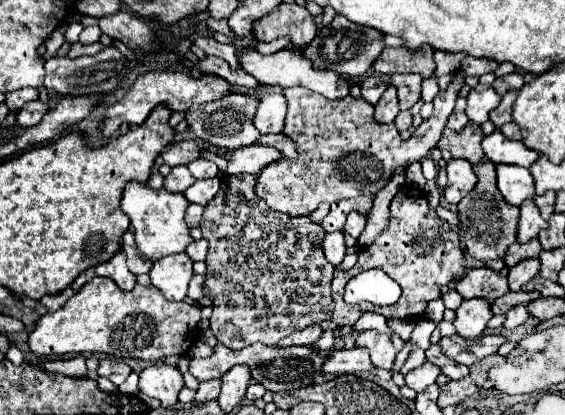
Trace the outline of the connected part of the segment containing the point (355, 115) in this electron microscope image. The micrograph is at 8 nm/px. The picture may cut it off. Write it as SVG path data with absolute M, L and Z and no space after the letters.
M460 71L452 77L454 83L434 97L434 113L430 119L426 119L408 141L400 139L394 125L374 121L374 105L366 103L362 97L356 99L348 95L340 101L328 101L310 89L284 89L284 97L288 99L288 115L282 133L298 143L300 157L280 159L278 163L264 167L258 175L254 189L256 195L262 197L274 211L282 211L292 217L308 215L316 211L320 203L332 205L340 199L376 195L398 167L408 167L410 163L428 157L430 149L436 147L442 129L446 127L446 119L454 109L458 91L464 85Z

